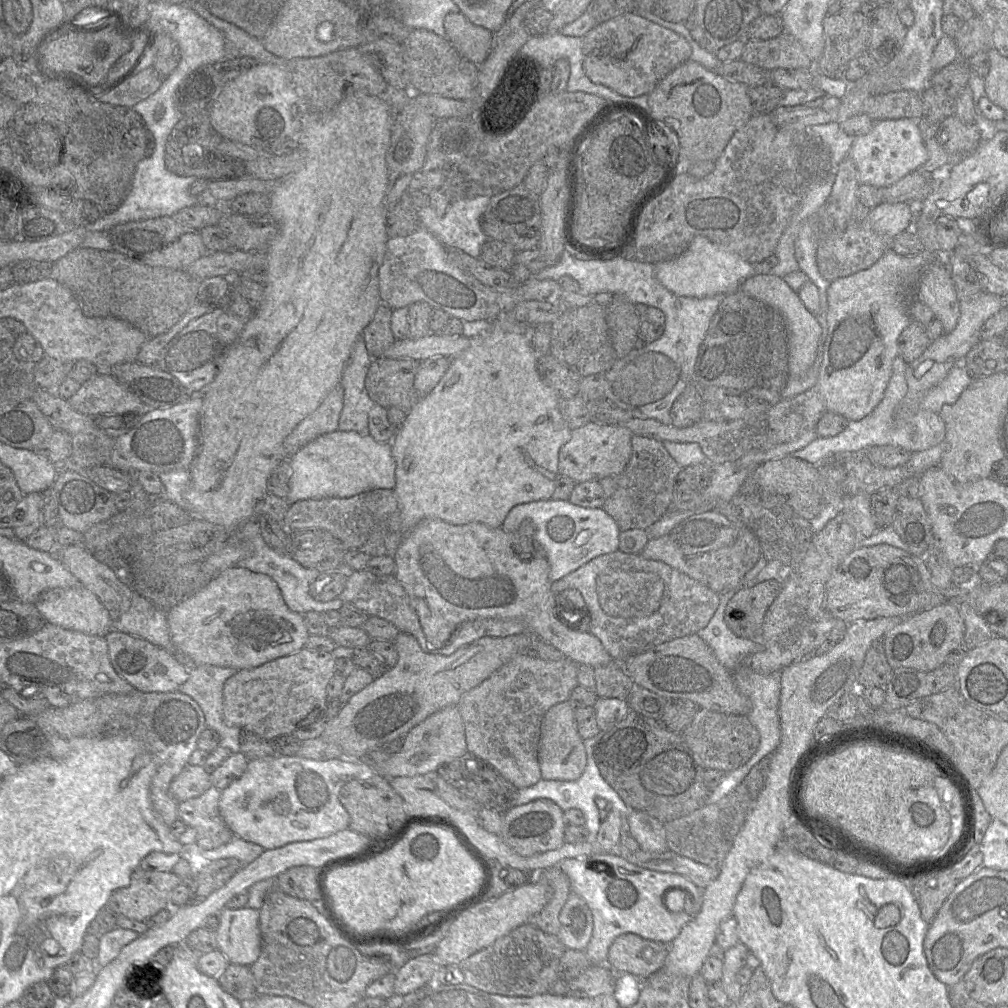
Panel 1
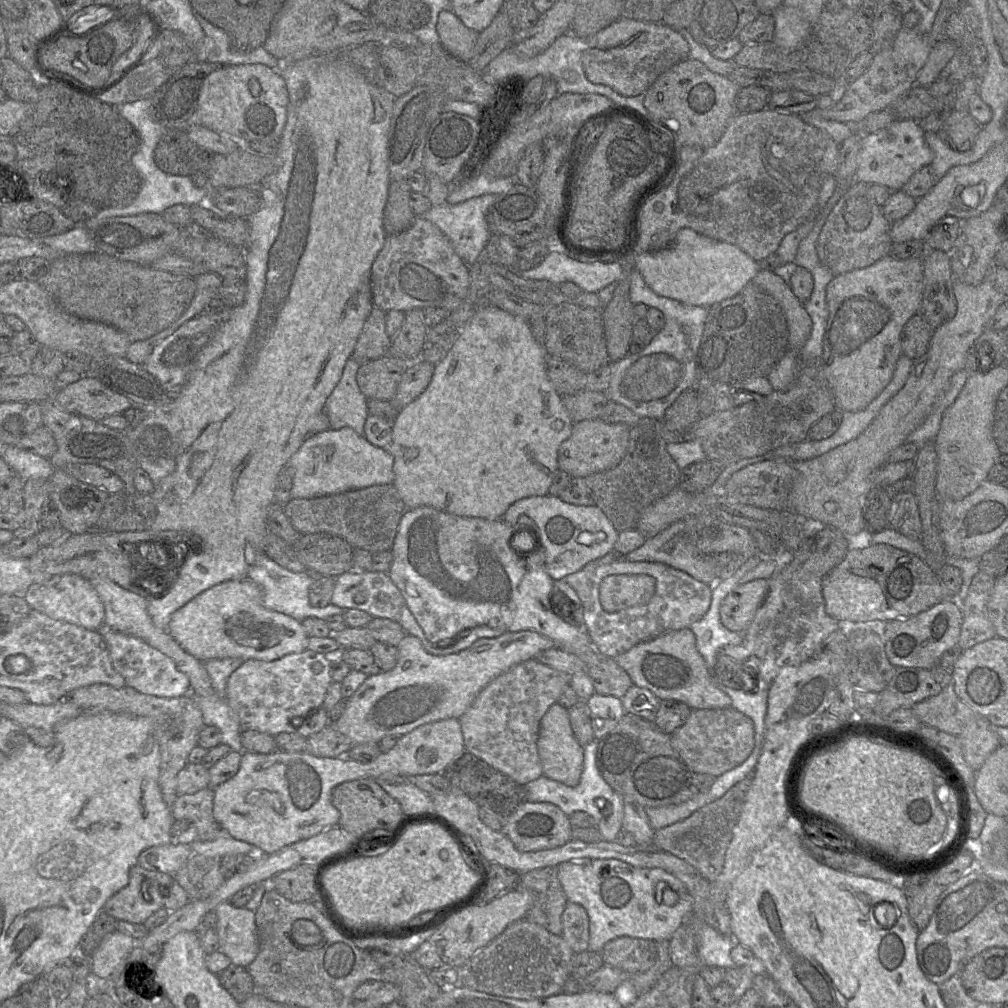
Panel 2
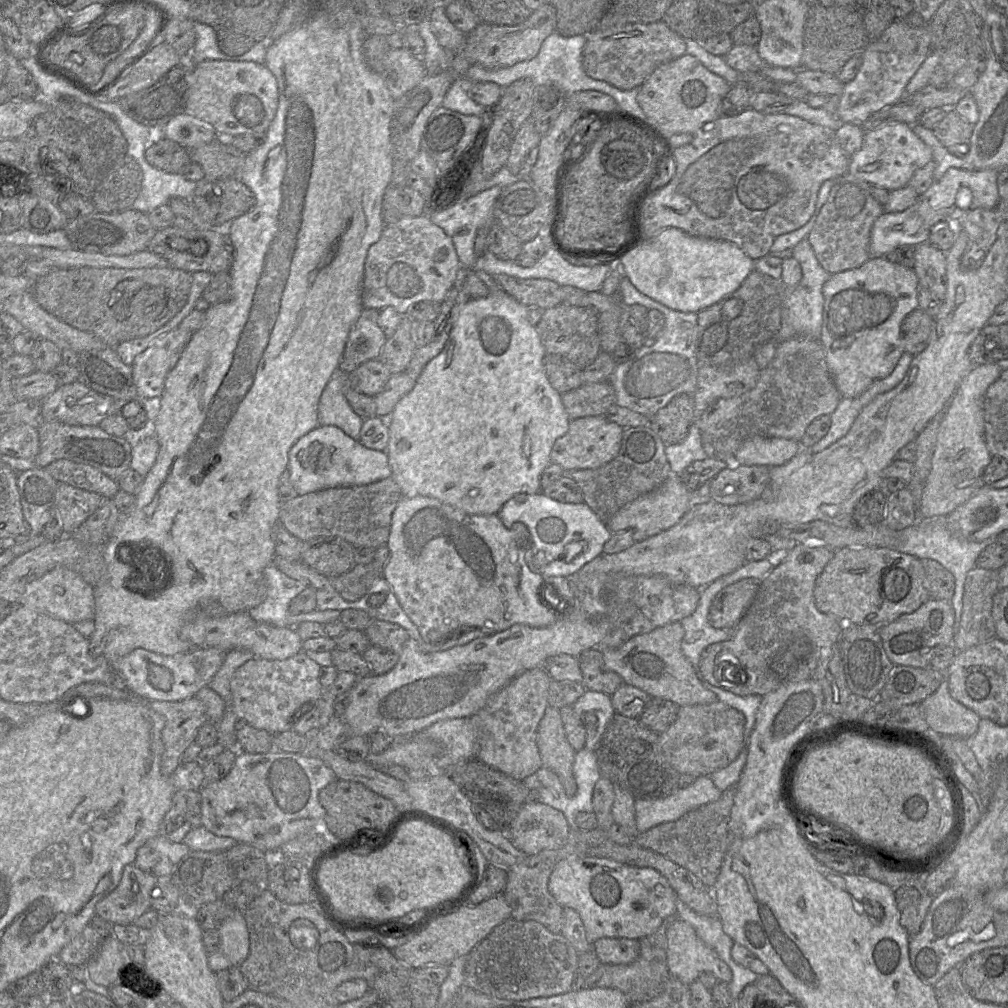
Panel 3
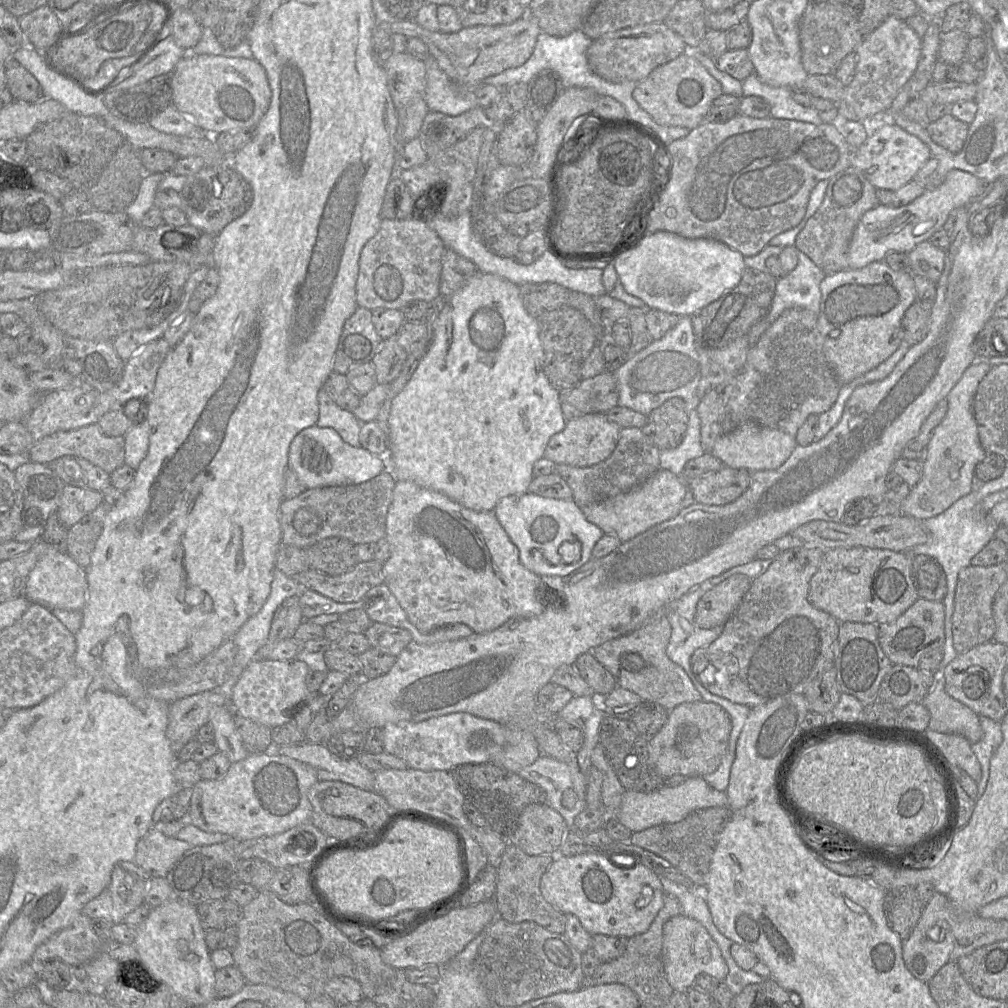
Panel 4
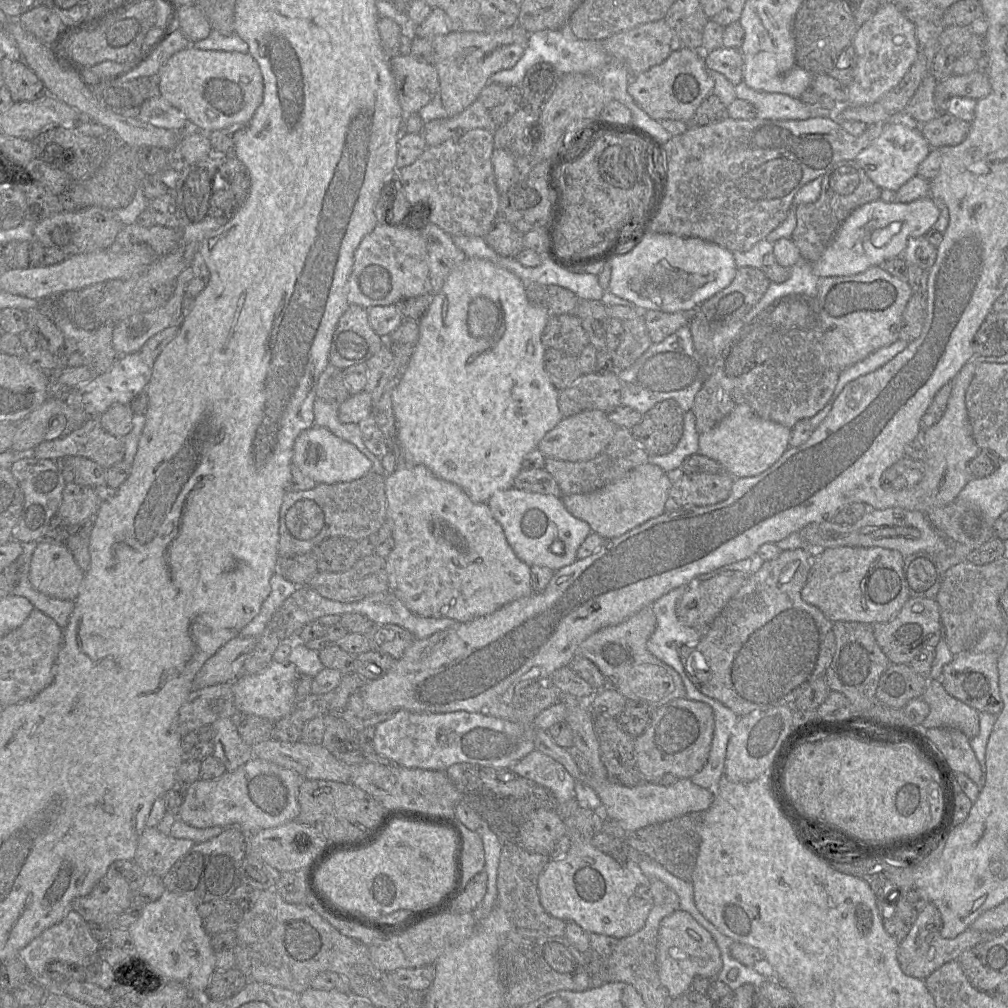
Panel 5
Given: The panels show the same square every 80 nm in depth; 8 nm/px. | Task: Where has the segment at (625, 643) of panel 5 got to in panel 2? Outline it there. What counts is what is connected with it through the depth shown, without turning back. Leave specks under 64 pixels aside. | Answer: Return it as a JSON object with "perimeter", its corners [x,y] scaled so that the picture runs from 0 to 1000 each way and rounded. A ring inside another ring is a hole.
{"perimeter":[[[685,623],[666,626],[637,637],[609,653],[625,671],[628,679],[643,684],[655,694],[670,694],[686,703],[720,702],[725,692],[706,673],[705,667],[690,642]]]}

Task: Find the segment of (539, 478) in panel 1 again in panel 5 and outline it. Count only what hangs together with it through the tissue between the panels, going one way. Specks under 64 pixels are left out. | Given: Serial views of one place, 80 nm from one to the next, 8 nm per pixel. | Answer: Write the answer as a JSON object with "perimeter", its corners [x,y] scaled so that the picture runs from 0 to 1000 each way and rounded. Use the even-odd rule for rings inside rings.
{"perimeter":[[[463,255],[453,264],[444,273],[438,288],[428,295],[424,310],[415,318],[415,338],[404,365],[393,377],[389,388],[389,405],[393,419],[393,434],[398,445],[398,457],[421,461],[432,472],[457,483],[471,499],[483,499],[490,488],[508,484],[511,473],[518,465],[520,452],[534,444],[541,431],[560,414],[555,405],[556,388],[549,382],[540,365],[542,344],[538,341],[537,332],[545,313],[540,305],[525,300],[519,280],[506,269],[485,258],[468,255]]]}

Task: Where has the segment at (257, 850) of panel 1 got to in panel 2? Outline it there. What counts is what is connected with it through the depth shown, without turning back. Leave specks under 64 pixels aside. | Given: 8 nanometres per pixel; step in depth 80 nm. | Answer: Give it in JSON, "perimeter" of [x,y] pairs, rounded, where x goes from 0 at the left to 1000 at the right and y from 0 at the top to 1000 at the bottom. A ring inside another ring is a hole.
{"perimeter":[[[221,822],[217,824],[217,830],[210,834],[193,833],[188,836],[191,847],[197,847],[205,851],[218,852],[226,847],[252,847],[253,840],[242,834],[234,833]]]}

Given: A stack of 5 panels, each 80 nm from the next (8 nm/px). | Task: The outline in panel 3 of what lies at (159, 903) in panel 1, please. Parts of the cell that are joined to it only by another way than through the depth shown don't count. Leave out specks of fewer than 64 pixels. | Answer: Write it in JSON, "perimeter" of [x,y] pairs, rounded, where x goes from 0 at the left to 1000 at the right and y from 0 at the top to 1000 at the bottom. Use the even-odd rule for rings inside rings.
{"perimeter":[[[126,857],[116,880],[96,895],[94,908],[108,916],[128,918],[150,901],[150,886],[157,870]]]}

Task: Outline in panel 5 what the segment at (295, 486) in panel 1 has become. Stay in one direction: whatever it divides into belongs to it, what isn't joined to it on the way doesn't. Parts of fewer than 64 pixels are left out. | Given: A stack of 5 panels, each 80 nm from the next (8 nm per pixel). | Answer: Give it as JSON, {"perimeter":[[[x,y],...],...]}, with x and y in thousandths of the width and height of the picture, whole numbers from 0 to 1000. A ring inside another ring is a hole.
{"perimeter":[[[311,422],[294,435],[291,461],[314,480],[330,480],[354,476],[368,467],[368,457],[349,439],[332,433],[321,424]]]}

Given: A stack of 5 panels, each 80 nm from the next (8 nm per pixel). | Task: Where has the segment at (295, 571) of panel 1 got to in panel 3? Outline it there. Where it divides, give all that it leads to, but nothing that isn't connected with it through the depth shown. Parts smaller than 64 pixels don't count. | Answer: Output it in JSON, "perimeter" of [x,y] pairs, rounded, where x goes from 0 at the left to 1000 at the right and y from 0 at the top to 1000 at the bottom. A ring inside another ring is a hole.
{"perimeter":[[[271,559],[262,565],[263,593],[246,607],[256,616],[275,622],[293,622],[301,617],[324,619],[337,614],[335,605],[312,605],[305,608],[290,610],[287,600],[291,593],[298,589],[305,580],[288,573],[279,567]]]}

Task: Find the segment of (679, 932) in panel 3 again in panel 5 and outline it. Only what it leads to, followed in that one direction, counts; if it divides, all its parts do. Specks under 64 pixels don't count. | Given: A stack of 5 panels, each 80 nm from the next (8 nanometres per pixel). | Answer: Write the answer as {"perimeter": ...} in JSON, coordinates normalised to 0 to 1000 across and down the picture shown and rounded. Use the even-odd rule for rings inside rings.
{"perimeter":[[[672,903],[657,912],[653,923],[652,960],[667,991],[681,987],[689,969],[710,971],[716,961],[714,942],[706,928],[683,905]]]}

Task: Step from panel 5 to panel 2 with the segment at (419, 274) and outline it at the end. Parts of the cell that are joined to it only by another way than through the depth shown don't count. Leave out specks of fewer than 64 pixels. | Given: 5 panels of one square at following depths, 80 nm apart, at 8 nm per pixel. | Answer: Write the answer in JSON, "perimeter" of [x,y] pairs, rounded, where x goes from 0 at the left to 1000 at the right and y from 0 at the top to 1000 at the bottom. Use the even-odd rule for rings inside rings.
{"perimeter":[[[420,216],[399,231],[384,234],[382,241],[368,266],[368,290],[370,305],[380,309],[405,310],[410,307],[431,305],[441,307],[445,312],[458,303],[466,288],[465,265],[452,252],[446,238],[431,222]]]}

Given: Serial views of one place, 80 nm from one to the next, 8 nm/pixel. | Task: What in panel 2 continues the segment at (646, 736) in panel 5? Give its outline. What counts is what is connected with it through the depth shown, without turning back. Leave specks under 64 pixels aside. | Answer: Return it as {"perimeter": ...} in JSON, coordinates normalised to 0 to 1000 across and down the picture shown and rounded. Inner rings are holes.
{"perimeter":[[[725,701],[687,703],[681,716],[666,728],[666,738],[686,766],[711,771],[745,748],[749,740],[747,715]]]}

